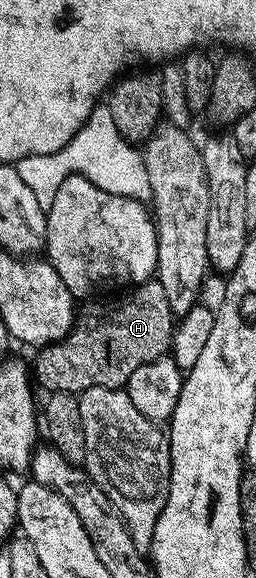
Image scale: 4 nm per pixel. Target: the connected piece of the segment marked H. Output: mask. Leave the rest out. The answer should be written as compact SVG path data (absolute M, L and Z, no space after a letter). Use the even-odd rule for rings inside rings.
M153 278L135 285L129 292L132 292L129 296L108 300L105 304L81 303L68 336L35 353L34 380L44 387L45 393L79 394L91 388L123 389L138 366L169 355L174 315L162 286Z

